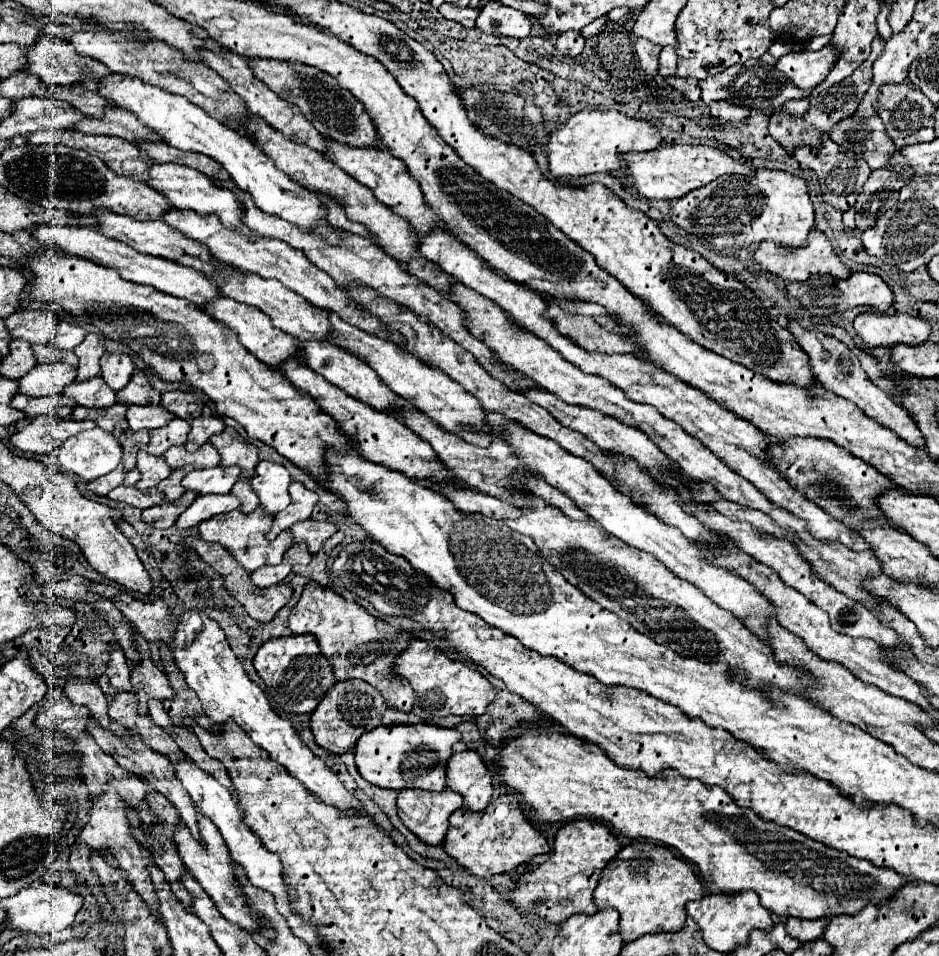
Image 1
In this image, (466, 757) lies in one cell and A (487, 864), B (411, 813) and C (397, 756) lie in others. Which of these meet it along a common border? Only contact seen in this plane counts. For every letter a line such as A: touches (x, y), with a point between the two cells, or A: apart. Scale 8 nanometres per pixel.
A: touches (476, 810)
B: touches (457, 792)
C: touches (446, 770)

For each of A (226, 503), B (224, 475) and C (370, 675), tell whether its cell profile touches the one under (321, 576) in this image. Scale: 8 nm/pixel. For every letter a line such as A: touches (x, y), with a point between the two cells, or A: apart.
A: apart
B: apart
C: touches (318, 583)

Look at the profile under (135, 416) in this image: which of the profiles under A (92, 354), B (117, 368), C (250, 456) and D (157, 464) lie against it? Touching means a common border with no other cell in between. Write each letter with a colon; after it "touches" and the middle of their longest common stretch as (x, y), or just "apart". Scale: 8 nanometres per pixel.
A: apart
B: apart
C: apart
D: apart

